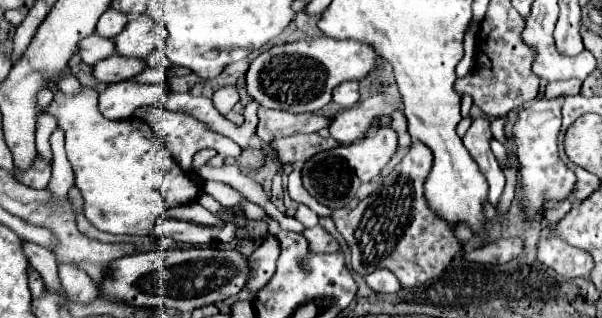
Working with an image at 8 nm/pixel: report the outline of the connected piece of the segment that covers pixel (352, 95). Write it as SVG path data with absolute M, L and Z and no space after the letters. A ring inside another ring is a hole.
M348 81L342 83L340 87L336 87L336 91L332 91L332 99L334 103L338 103L340 107L350 107L358 101L358 83L356 81Z

